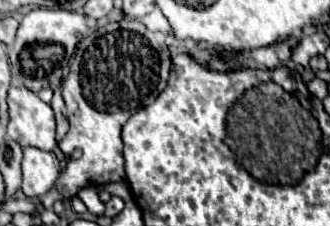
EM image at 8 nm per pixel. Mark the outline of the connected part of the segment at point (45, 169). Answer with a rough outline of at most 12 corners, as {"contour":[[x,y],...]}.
{"contour":[[23,150],[23,194],[47,194],[59,176],[53,152]]}

